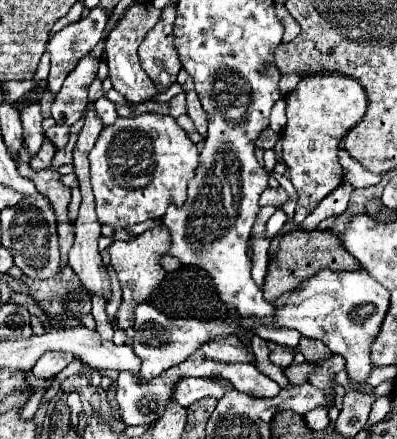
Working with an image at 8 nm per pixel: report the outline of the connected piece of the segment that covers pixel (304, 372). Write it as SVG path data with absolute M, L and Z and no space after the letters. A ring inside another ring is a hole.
M304 362L304 364L300 364L300 366L296 366L296 364L290 364L288 368L286 368L286 376L288 376L288 380L292 382L292 384L300 384L300 382L306 382L306 376L308 376L308 372L310 370L314 370L316 366L314 364L308 364L308 362Z

